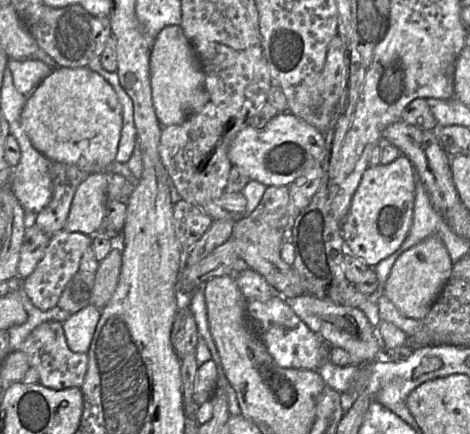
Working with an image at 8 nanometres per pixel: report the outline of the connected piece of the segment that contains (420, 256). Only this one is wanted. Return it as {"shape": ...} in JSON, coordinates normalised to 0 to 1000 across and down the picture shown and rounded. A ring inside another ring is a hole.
{"shape":[[[911,546],[857,581],[840,601],[817,659],[817,680],[860,728],[898,737],[953,647],[964,604],[938,553]]]}

